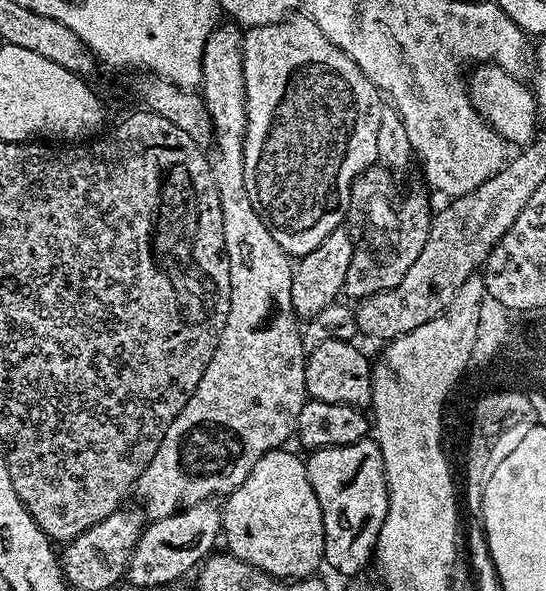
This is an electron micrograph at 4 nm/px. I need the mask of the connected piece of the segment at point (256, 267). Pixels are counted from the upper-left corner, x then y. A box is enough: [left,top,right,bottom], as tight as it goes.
[136,23,308,521]

